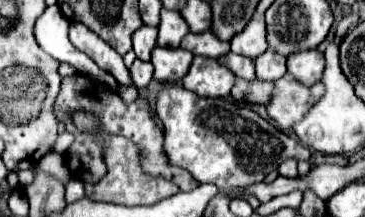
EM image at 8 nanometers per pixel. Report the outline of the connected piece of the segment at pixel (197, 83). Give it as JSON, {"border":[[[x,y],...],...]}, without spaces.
{"border":[[[195,57],[189,73],[183,77],[183,85],[201,97],[229,97],[235,75],[225,69],[217,59]]]}

